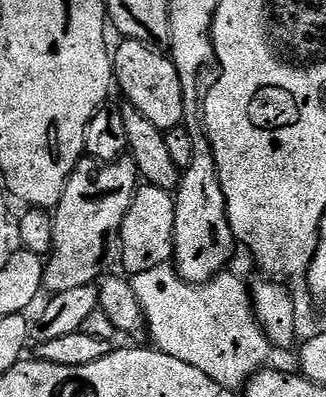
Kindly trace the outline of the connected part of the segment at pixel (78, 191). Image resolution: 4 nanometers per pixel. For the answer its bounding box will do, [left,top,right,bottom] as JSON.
[45,154,138,293]

